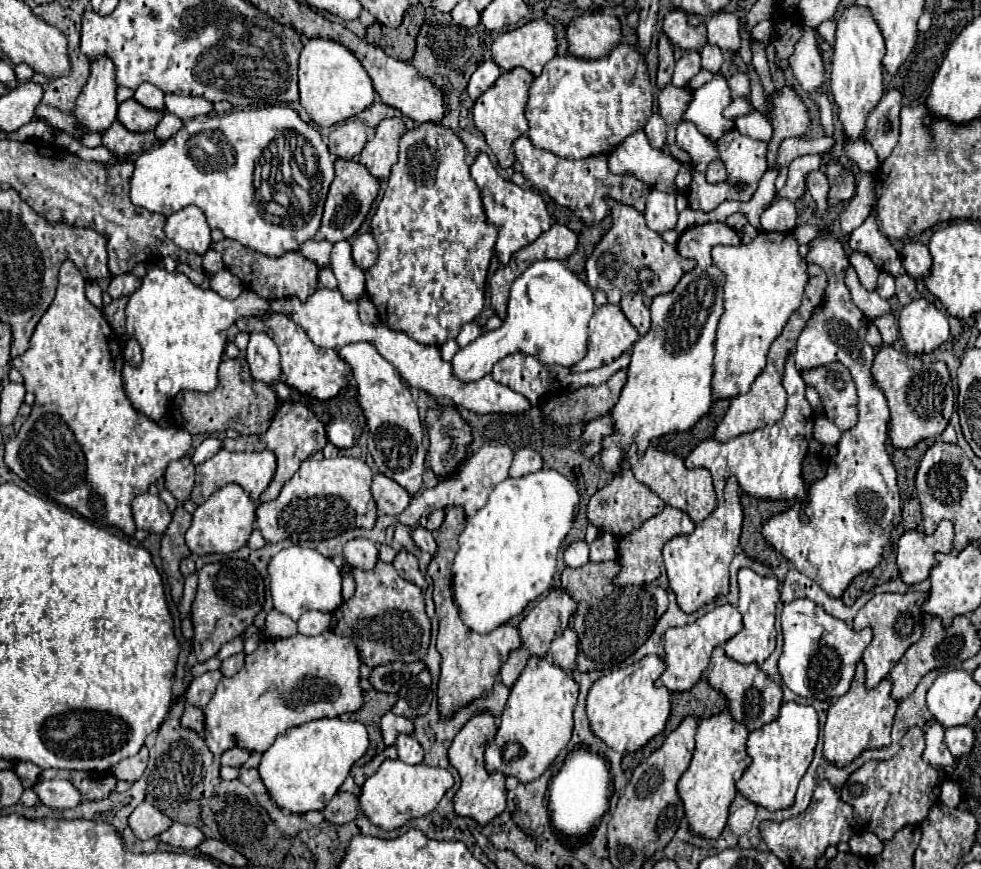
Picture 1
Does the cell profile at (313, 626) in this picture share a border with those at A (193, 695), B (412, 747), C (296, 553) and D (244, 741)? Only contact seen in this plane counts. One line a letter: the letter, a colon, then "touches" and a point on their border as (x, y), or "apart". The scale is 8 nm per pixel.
A: apart
B: apart
C: touches (314, 609)
D: touches (313, 635)

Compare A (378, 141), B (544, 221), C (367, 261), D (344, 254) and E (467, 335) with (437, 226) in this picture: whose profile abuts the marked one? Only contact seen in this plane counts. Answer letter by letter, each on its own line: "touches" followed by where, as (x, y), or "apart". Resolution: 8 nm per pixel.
A: touches (398, 152)
B: touches (483, 207)
C: touches (377, 250)
D: touches (366, 282)
E: touches (462, 326)

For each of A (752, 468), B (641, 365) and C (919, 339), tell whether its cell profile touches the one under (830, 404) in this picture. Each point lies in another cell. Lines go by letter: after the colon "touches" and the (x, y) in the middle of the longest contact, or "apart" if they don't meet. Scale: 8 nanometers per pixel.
A: touches (802, 378)
B: apart
C: apart

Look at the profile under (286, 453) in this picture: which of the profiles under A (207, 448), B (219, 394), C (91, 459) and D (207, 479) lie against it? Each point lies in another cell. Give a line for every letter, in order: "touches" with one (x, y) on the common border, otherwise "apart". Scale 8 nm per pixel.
A: apart
B: touches (272, 418)
C: apart
D: touches (274, 472)

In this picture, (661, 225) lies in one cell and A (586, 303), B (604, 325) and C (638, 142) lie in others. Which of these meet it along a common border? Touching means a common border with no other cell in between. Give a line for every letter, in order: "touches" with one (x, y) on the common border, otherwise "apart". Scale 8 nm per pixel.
A: apart
B: apart
C: touches (661, 191)

